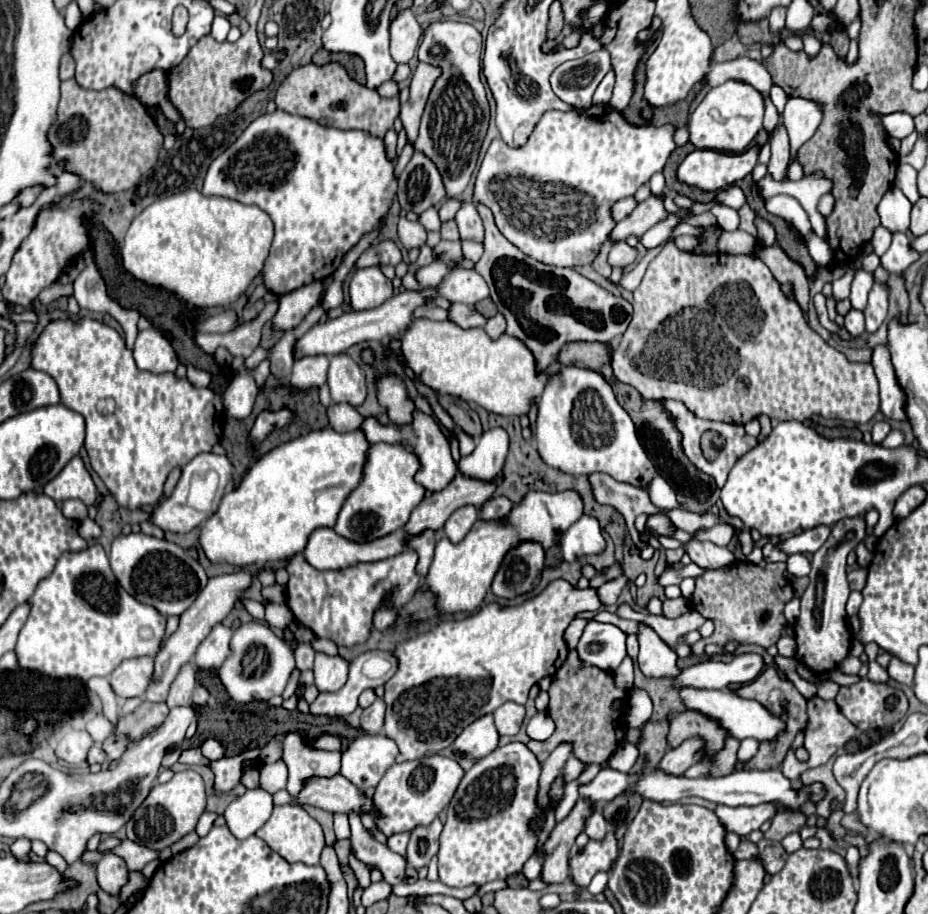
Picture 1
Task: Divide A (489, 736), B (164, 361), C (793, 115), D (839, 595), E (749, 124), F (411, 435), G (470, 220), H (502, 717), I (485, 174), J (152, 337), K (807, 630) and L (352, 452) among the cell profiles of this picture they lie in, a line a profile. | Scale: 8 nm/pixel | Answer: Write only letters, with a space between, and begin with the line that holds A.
A
B J
C
D K
E
F
G
H
I
L

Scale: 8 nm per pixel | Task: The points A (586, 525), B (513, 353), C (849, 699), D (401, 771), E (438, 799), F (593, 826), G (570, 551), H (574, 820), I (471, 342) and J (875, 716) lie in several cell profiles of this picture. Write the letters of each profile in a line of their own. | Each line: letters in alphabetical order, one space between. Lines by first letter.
A G
B I
C J
D E
F
H

